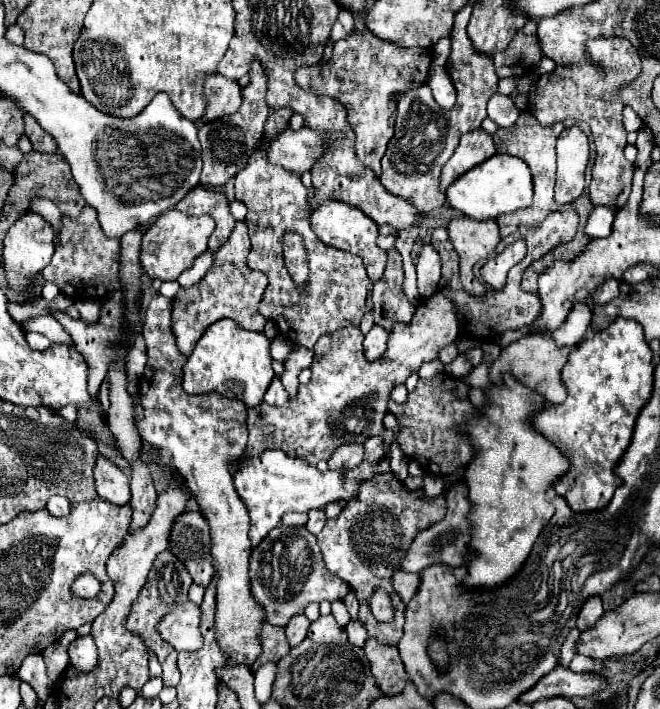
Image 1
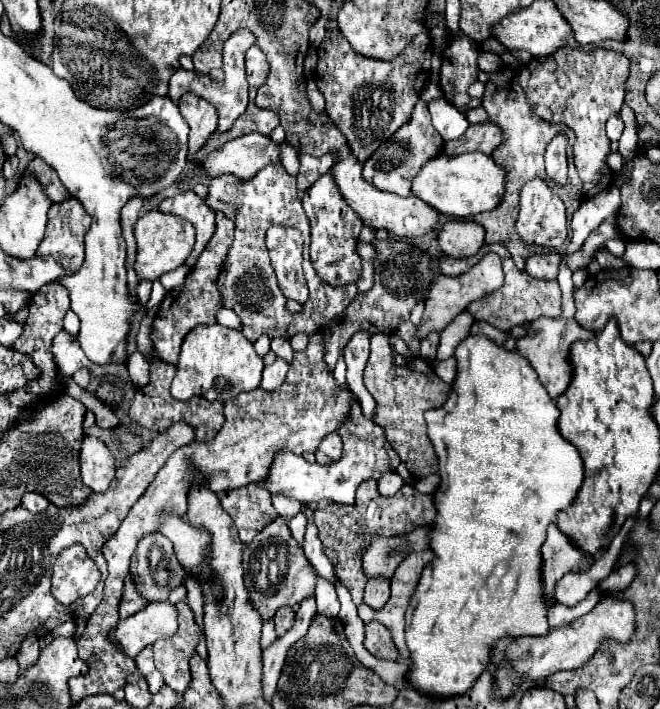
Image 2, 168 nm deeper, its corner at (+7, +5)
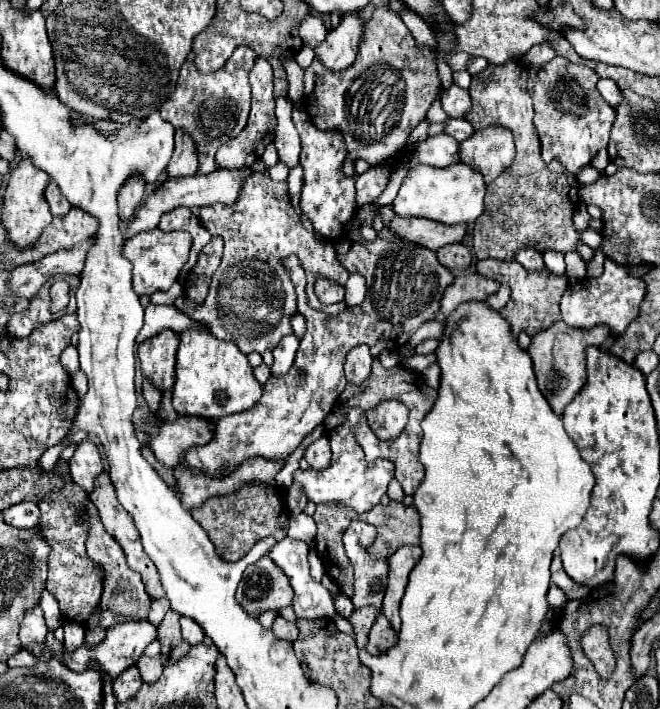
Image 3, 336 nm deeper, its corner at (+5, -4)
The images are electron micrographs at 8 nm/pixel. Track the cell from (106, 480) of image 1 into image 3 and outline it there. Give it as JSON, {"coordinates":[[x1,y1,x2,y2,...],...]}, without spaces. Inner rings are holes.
{"coordinates":[[85,440,77,446,73,458,69,460,69,472,77,486,81,486,85,492,93,490,93,478,103,470,103,460,99,456,99,450,95,442]]}

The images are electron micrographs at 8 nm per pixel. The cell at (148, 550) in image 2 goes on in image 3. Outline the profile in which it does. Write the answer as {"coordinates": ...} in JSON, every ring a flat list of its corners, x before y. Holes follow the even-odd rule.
{"coordinates":[[101,472,97,478,95,478,95,488,93,492,89,494,89,500,95,504,97,512,99,512,99,518,105,526,105,530,119,542,119,546,123,548,125,556,127,556,127,564,141,574,143,582,145,582,145,588,149,592,151,598,163,598,165,596,165,590,161,590,161,582,157,578,157,568,153,566,153,562,149,562,149,556,143,552,143,546,141,546,141,536,137,534,137,528,133,526,133,520,129,520,129,516,125,514,125,510,121,508,121,504,117,502,115,494,113,494,113,484,109,482,109,474,107,472]]}

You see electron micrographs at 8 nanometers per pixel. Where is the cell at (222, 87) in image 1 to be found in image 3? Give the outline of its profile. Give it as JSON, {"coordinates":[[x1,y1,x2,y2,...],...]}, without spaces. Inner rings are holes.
{"coordinates":[[175,132,175,150,171,162,167,164,167,178,185,178,197,172,195,144,185,132]]}

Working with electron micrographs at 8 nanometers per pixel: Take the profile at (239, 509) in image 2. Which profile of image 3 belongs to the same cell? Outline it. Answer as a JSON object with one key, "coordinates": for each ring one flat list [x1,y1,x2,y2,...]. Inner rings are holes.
{"coordinates":[[247,484,237,492,225,494,225,496,213,496,203,502,201,508,191,510,191,516,205,528,205,532,217,540,215,552,227,560,235,562,243,558,253,544,257,544,265,536,275,536,275,540,285,538,285,522,289,520,289,512,281,500,281,492,275,488,275,492,265,484]]}

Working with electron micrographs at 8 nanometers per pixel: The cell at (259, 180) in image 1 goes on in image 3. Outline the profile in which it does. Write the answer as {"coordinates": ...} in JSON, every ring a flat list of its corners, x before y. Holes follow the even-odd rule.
{"coordinates":[[267,172,253,174,245,178,235,204,203,206,201,218,205,220,205,228,211,236,223,238,223,260,213,274,211,288,203,304,195,304,181,294,175,300,175,306,183,310,191,320,205,324,215,338,235,342,243,354,263,354,265,350,273,350,285,334,293,332,289,318,293,316,293,312,297,312,295,288,283,268,283,260,291,254,299,258,307,274,309,304,327,314,341,314,341,310,347,308,345,302,323,306,313,292,315,280,319,276,335,284,339,282,343,286,349,274,337,262,337,252,333,244,317,242,317,238,303,228,301,218,295,214,289,202,287,182,273,182]]}

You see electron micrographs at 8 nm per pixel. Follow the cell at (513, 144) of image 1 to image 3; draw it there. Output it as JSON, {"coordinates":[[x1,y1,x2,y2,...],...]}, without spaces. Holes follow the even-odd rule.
{"coordinates":[[509,60,501,66,487,66,483,72,473,76,469,96,473,104,465,118,474,129,491,125,509,128,517,146,515,162,497,180,493,180,493,184,487,186,485,212,473,226,475,256,479,260,513,260,513,254,523,248,523,244,528,245,528,237,523,242,523,232,543,234,537,242,530,239,530,246,550,248,562,253,576,251,580,239,573,228,572,218,579,200,577,178,565,174,565,168,557,160,551,164,541,160,541,146,533,130,533,106,527,94,527,66,521,60]]}

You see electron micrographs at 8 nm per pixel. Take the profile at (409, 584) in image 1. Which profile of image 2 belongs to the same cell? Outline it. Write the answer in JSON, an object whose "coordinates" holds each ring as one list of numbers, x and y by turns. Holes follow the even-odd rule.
{"coordinates":[[371,577,365,587,365,603,371,605,373,609,383,609,383,605,389,601,391,595,389,585,391,579,387,577]]}

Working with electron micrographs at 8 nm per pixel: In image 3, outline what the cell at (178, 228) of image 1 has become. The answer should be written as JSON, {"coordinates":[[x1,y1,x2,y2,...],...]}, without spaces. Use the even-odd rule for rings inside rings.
{"coordinates":[[159,228,149,232,139,232,131,240,125,240,123,254,133,264,133,290,135,294,151,296,159,290,169,290,169,286,177,280,183,264,189,258,191,238,185,232,163,232]]}

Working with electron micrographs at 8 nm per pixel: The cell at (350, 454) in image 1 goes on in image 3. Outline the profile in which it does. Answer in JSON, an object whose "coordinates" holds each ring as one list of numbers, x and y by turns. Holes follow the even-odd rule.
{"coordinates":[[321,436,319,440,315,440,313,444,309,444,305,448,305,460,309,462,311,468,321,470,325,466,329,466,331,462,331,448,329,448,329,438]]}

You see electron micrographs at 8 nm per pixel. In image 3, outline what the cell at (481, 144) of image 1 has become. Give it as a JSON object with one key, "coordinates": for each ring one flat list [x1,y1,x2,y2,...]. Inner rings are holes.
{"coordinates":[[501,126,477,130,471,138,459,144,459,157,463,163,479,170,483,180,491,184,515,158,513,134]]}

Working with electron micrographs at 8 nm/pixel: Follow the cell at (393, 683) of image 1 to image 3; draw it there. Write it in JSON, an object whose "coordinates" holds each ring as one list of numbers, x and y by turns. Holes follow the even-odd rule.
{"coordinates":[[377,612,377,620,369,632,369,642,367,642,365,650,369,654,381,654,381,652,385,652,387,646,393,646,393,642,397,642,395,630,389,626,389,620,381,612]]}

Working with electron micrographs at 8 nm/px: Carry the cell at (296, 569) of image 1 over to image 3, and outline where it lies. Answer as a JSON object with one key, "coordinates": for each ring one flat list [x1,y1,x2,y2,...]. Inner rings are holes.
{"coordinates":[[263,556,243,572,243,580,237,588,237,600,249,614,259,616,265,610,281,610,289,606,293,590,289,586,289,578,285,578,281,570]]}

